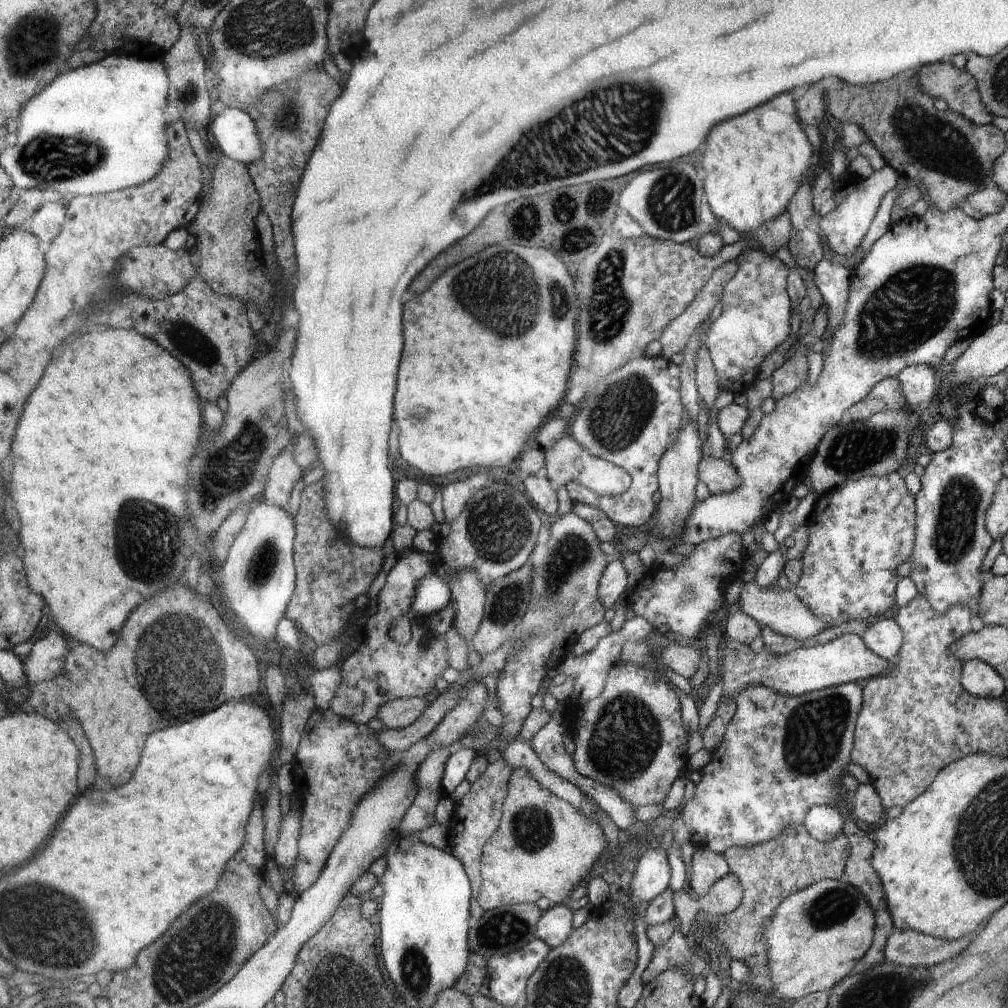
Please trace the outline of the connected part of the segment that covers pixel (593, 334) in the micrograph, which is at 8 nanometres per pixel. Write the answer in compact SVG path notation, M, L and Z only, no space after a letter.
M649 236L635 240L605 238L601 248L581 262L575 282L575 288L579 288L579 348L575 348L577 364L599 376L609 376L623 364L646 356L647 344L660 340L671 322L694 302L715 270L735 260L748 247L748 241L741 238L731 245L721 246L714 256L705 258L695 245L679 244L672 240L655 240Z

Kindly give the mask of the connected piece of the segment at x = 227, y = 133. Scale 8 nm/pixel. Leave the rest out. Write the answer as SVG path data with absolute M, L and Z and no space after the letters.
M221 107L210 128L222 152L243 164L255 164L263 158L257 124L249 114L233 107Z

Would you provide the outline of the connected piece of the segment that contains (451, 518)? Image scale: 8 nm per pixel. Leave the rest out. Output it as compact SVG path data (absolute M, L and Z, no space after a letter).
M483 470L483 472L473 474L471 478L449 483L442 488L444 522L453 524L463 514L465 508L467 508L471 496L477 490L480 491L483 488L487 488L489 484L493 484L493 478L489 476L489 472Z

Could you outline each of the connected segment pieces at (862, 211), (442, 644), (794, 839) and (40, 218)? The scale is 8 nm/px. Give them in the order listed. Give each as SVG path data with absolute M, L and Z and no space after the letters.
M885 165L879 170L872 171L871 176L868 176L865 180L849 182L848 193L844 194L845 200L839 206L833 208L829 214L816 219L816 233L819 238L821 235L825 237L827 246L837 257L842 259L851 256L859 248L859 244L867 232L875 212L877 212L881 198L896 186L897 177L898 174L895 170Z
M413 547L403 552L377 595L378 609L369 617L358 650L346 658L341 666L343 682L332 702L332 709L339 713L339 716L366 725L373 718L377 718L383 706L392 700L411 697L433 698L436 694L435 680L441 678L443 671L451 666L447 633L454 626L458 616L454 604L449 604L437 614L415 618L411 622L412 639L409 644L401 644L390 635L395 620L411 614L415 592L418 591L422 580L431 574L430 566L433 567L436 563L427 560L422 553Z
M802 824L787 826L773 840L754 847L731 847L722 852L728 872L741 884L742 898L733 912L717 917L717 941L723 944L731 959L743 962L749 968L749 982L743 985L747 992L760 999L776 994L769 978L767 950L763 944L765 926L775 914L775 908L790 894L795 894L813 883L823 879L840 880L849 852L849 843L842 832L833 840L819 842L807 834Z
M46 202L33 216L33 226L30 232L33 232L43 246L57 240L63 224L65 224L67 214L67 206L65 204L56 202Z

